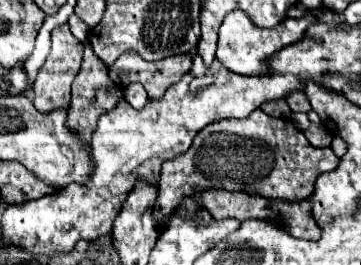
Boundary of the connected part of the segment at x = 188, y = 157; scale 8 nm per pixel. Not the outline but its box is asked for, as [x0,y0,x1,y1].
[156,115,340,223]

